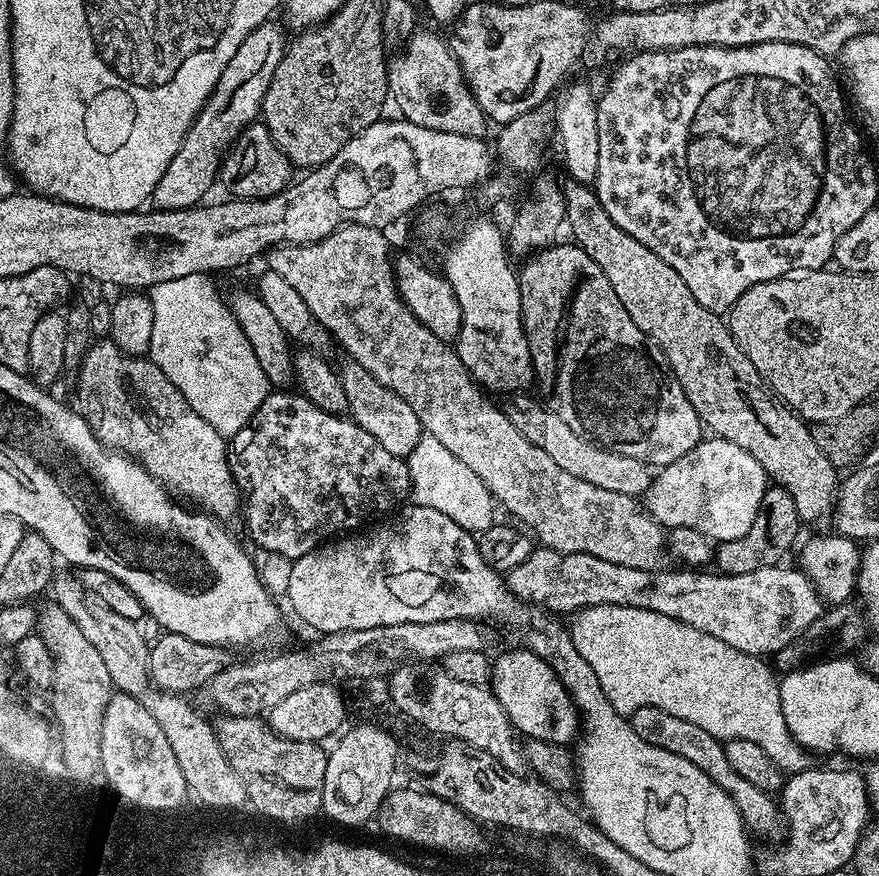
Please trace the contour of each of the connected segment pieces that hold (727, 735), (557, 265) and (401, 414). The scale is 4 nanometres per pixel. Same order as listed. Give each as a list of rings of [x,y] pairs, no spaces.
[[[590,606],[580,609],[571,620],[574,646],[578,654],[586,658],[590,670],[594,670],[602,686],[602,694],[606,694],[610,706],[614,706],[618,714],[628,718],[649,704],[667,714],[694,722],[720,741],[745,740],[762,746],[762,750],[766,750],[766,755],[774,761],[774,766],[778,766],[785,774],[813,767],[813,757],[807,748],[803,748],[793,738],[786,726],[786,718],[782,716],[780,680],[775,676],[777,673],[771,667],[768,669],[761,657],[734,650],[734,646],[726,646],[726,642],[718,642],[718,638],[702,630],[694,630],[694,626],[666,618],[666,614],[654,614],[654,610],[642,610],[634,606]]]
[[[575,242],[560,243],[553,243],[547,248],[541,248],[539,252],[532,253],[521,263],[524,265],[519,265],[518,268],[522,298],[522,330],[526,334],[526,346],[530,346],[532,374],[540,388],[552,382],[552,344],[568,287],[578,270],[591,268],[593,265],[592,260]]]
[[[349,359],[345,368],[339,369],[342,378],[342,390],[346,390],[346,402],[348,403],[347,415],[366,434],[374,434],[378,438],[385,450],[390,450],[390,454],[407,458],[414,446],[418,444],[422,429],[418,422],[418,414],[410,410],[410,406],[394,390],[382,386],[370,370],[366,370],[357,360]]]

